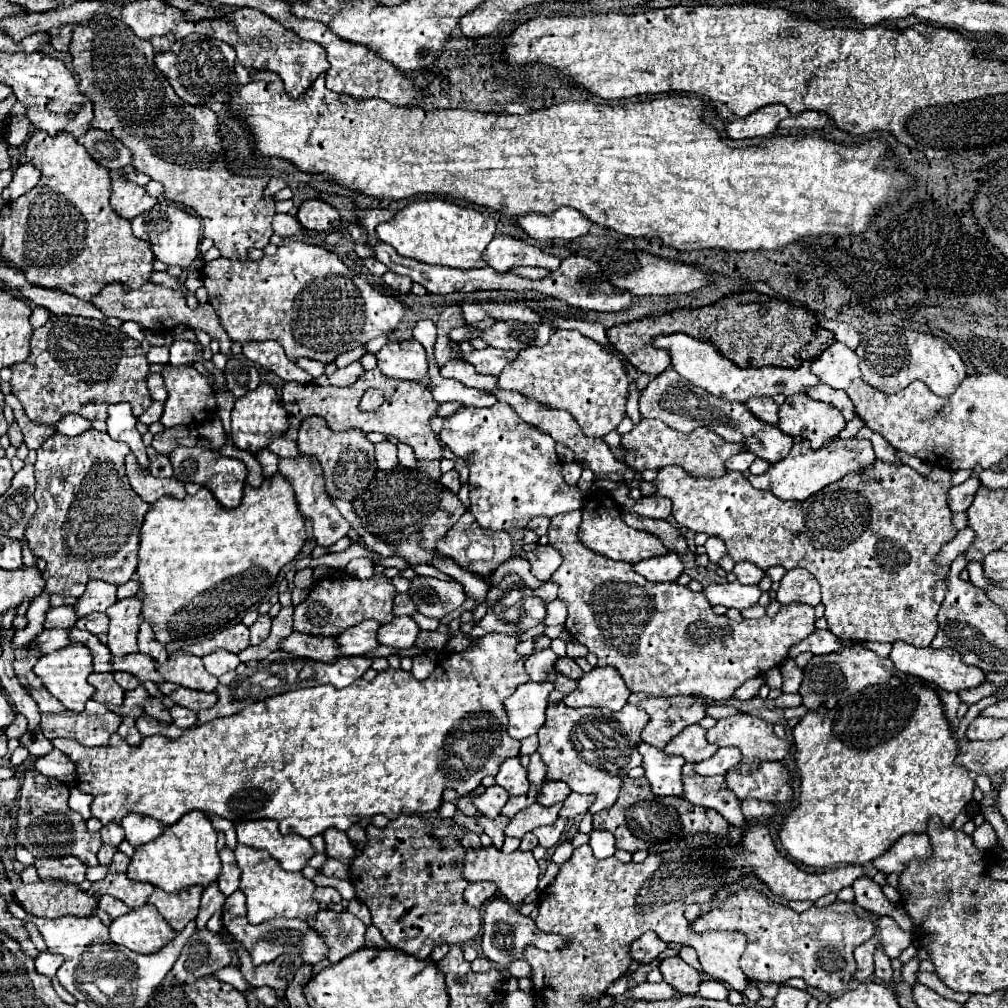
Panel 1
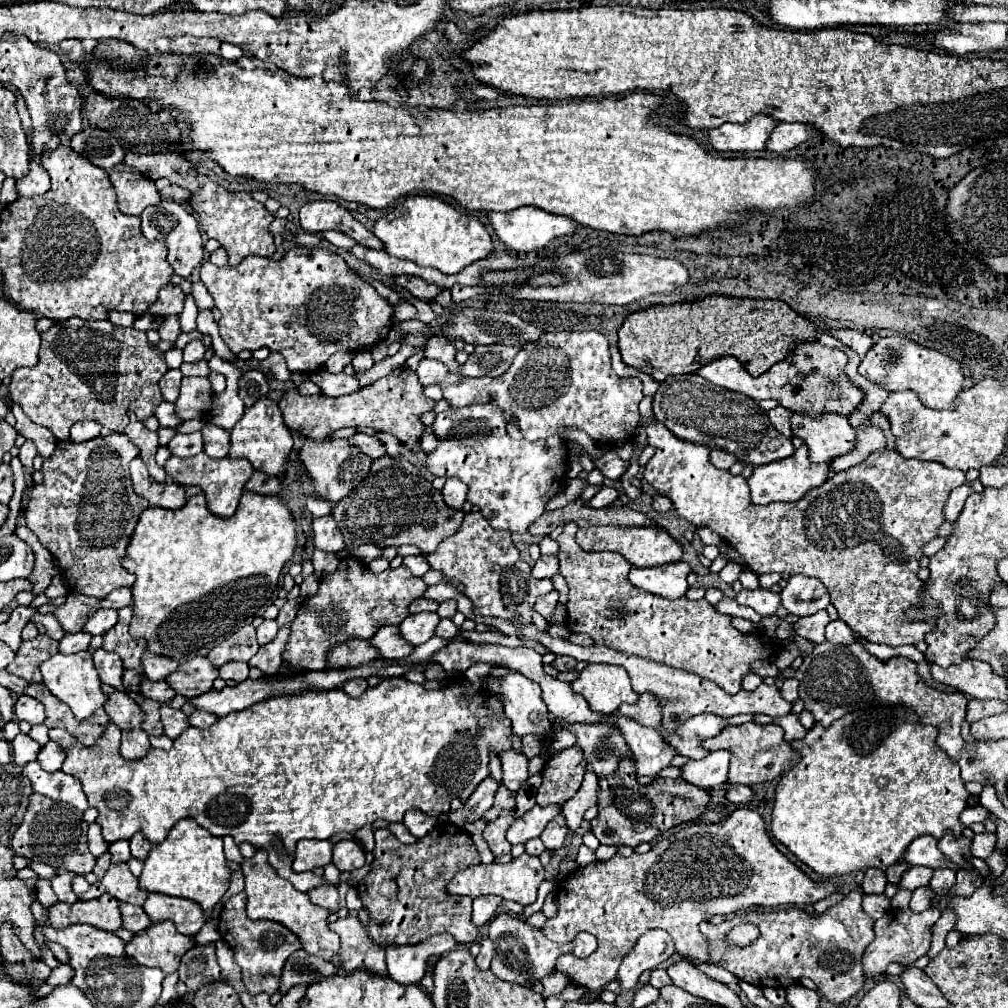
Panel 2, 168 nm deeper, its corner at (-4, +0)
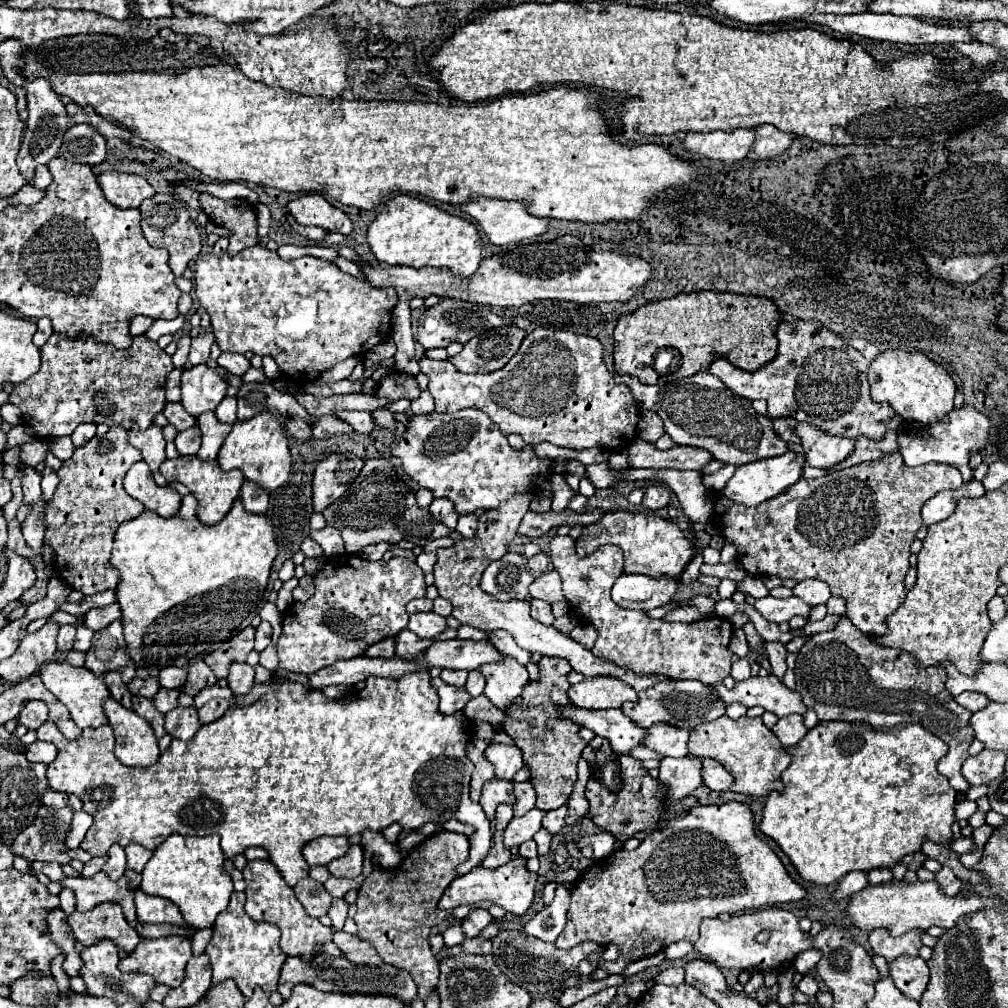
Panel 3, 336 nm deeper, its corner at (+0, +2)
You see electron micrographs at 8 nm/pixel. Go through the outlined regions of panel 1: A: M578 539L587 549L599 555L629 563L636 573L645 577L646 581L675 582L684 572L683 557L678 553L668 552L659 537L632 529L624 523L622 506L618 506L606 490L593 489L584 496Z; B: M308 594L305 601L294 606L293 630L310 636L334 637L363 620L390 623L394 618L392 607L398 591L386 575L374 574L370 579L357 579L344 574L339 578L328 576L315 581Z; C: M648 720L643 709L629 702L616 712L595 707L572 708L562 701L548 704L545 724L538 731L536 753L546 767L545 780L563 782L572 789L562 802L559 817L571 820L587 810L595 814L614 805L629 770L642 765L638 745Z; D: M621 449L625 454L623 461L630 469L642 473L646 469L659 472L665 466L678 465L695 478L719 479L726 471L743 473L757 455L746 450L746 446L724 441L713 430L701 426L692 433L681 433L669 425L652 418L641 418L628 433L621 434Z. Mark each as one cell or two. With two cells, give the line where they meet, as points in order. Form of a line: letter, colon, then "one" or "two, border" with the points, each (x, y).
A: two, border (668, 552), (639, 560), (631, 565)
B: one
C: two, border (572, 790), (581, 793), (591, 793), (595, 797), (589, 807), (590, 809)
D: two, border (745, 450), (740, 450), (724, 464), (728, 470)

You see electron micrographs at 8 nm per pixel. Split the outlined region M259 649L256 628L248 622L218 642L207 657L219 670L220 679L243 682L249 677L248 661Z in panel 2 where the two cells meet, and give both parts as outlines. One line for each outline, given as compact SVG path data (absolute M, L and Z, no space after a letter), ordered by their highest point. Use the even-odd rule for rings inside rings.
M248 622L218 642L207 657L215 668L220 669L230 661L248 662L259 649L256 628Z
M230 661L230 663L222 665L218 670L220 679L225 681L233 679L233 681L243 682L249 677L249 668L248 662Z

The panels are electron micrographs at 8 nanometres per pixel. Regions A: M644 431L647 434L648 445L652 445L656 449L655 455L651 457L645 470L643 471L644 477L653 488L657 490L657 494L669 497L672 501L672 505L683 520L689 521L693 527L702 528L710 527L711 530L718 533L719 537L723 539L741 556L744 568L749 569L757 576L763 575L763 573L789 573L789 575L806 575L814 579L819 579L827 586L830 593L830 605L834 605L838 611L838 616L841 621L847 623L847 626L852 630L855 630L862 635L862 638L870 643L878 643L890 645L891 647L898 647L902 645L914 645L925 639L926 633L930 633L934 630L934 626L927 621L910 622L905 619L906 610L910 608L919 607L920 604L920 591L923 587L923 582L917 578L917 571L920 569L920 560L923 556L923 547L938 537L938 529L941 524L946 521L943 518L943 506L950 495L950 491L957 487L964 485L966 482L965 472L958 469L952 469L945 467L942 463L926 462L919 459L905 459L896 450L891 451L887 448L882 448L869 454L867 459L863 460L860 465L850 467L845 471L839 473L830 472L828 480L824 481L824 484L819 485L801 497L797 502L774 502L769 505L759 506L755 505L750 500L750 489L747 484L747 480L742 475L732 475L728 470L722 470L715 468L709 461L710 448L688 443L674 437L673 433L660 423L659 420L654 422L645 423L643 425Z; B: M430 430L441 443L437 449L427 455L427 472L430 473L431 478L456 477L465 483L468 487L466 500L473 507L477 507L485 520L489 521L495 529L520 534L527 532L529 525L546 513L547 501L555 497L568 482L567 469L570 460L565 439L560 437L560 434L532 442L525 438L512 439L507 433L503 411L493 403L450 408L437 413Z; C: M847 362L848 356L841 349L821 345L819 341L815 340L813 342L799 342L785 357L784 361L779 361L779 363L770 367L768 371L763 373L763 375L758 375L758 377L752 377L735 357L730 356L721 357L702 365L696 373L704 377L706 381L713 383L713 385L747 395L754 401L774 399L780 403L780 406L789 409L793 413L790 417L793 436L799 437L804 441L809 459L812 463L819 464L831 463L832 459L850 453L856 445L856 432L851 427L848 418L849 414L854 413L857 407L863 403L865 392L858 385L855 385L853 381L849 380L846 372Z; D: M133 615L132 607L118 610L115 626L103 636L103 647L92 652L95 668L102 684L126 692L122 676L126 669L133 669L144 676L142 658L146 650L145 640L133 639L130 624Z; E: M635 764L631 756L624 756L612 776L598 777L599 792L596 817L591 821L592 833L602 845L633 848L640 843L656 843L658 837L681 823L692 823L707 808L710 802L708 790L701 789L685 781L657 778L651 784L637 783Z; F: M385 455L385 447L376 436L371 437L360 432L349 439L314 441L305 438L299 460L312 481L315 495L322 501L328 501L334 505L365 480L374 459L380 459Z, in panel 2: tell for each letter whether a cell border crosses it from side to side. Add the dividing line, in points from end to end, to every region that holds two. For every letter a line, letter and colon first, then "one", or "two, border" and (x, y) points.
A: one
B: one
C: two, border (793, 413), (800, 412), (809, 416), (820, 416), (829, 412), (836, 412), (847, 418)
D: two, border (102, 648), (109, 652), (114, 652), (120, 658), (124, 669)
E: one
F: two, border (345, 440), (358, 447), (373, 459)

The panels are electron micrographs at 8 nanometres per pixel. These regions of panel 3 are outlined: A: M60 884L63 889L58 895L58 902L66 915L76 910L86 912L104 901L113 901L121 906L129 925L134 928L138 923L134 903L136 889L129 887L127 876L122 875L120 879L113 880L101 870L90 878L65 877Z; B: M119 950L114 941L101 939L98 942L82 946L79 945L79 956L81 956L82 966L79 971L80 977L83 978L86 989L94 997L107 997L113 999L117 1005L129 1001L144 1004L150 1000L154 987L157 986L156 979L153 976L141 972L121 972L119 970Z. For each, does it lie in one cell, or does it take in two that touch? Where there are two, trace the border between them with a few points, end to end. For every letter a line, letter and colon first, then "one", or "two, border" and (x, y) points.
A: two, border (63, 887), (67, 887), (72, 892), (76, 909)
B: one

